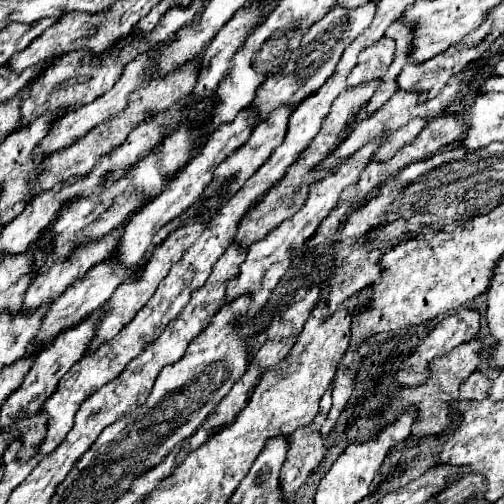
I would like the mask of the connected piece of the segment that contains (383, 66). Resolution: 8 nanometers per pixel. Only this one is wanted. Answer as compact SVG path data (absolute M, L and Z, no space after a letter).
M382 37L372 47L364 49L358 55L358 63L348 77L348 85L358 85L364 81L380 79L388 71L390 63L394 59L394 49L396 49L396 45L388 37Z

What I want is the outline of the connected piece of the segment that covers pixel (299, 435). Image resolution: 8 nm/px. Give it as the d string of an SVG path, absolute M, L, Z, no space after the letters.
M330 389L324 393L320 401L318 417L306 427L300 427L292 435L288 435L290 447L280 473L280 487L284 495L290 495L298 487L302 487L306 477L322 461L326 453L326 437L320 435L320 425L324 423L328 411L330 411Z

